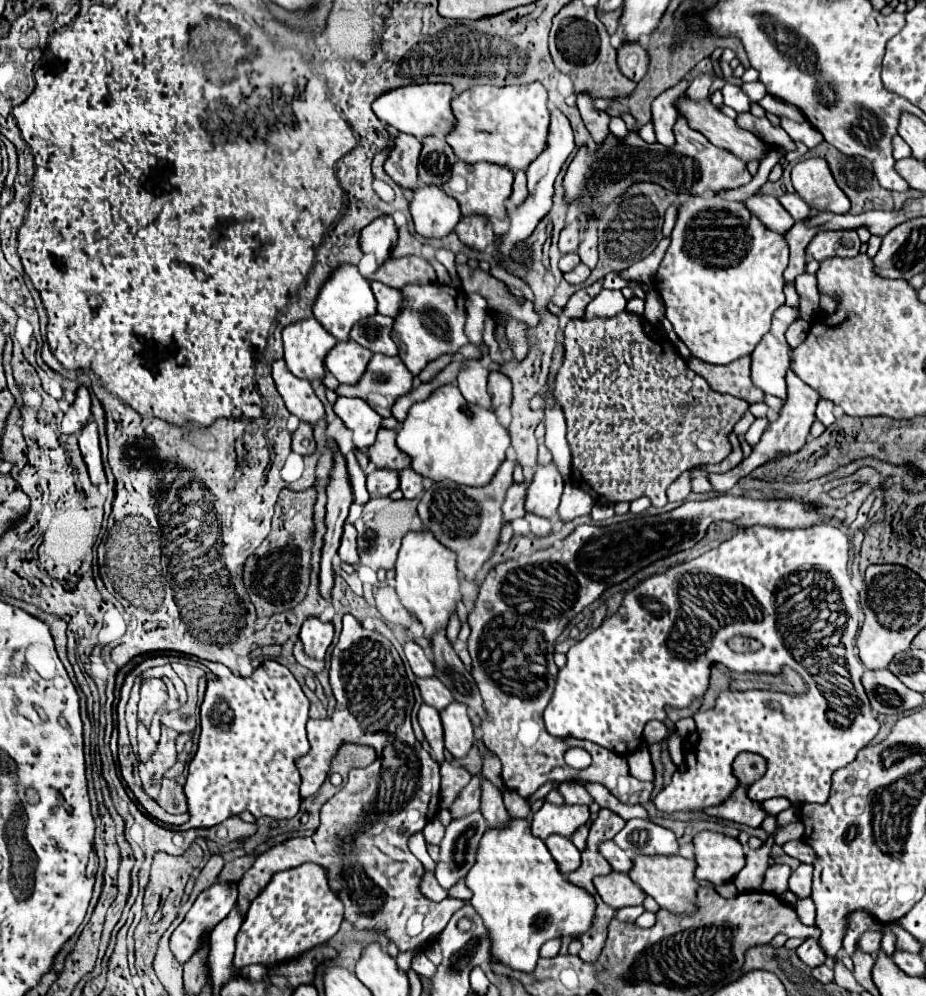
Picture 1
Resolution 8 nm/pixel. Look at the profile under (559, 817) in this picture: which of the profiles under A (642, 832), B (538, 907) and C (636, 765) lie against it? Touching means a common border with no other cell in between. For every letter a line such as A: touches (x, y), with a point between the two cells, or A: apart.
A: apart
B: touches (534, 834)
C: apart

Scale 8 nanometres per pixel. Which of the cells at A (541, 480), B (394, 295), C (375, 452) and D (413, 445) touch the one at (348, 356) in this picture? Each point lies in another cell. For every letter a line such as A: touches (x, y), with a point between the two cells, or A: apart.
A: apart
B: apart
C: apart
D: apart

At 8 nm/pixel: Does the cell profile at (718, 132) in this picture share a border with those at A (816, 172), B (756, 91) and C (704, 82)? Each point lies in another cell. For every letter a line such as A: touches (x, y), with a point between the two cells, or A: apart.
A: apart
B: apart
C: touches (693, 99)

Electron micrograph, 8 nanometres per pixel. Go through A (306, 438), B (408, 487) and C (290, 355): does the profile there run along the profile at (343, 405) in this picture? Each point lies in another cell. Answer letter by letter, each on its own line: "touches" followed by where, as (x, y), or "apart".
A: apart
B: apart
C: apart

